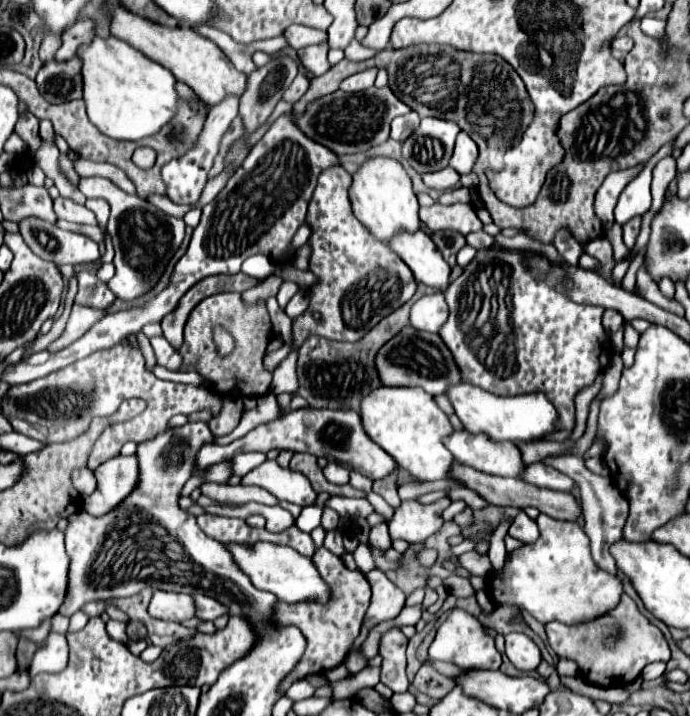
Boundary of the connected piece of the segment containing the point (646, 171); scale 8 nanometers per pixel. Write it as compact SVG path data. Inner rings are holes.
M669 142L660 148L659 152L649 159L639 176L625 186L625 190L621 192L614 209L616 223L623 225L635 216L643 216L651 208L649 186L651 186L652 181L652 170L661 159L667 154L671 154L671 146L673 146L673 142Z

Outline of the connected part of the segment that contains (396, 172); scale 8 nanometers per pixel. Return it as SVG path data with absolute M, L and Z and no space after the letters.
M371 158L353 174L353 184L349 188L349 198L353 206L353 214L367 226L369 234L379 242L389 244L401 232L417 232L421 230L419 220L419 204L417 196L411 188L411 180L405 174L403 166L391 158Z

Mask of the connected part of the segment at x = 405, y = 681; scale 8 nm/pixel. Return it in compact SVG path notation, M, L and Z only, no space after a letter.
M399 628L389 630L381 640L381 648L379 648L379 654L383 656L381 682L389 686L393 692L407 692L411 684L405 672L407 668L405 648L407 648L407 638L401 634Z

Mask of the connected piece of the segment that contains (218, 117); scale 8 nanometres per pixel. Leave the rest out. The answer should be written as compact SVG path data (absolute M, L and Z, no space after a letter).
M227 96L221 104L209 108L209 114L205 118L205 124L203 124L203 130L199 134L199 140L195 144L195 148L191 148L187 154L183 154L181 158L175 158L171 162L167 162L163 168L161 168L161 178L163 178L163 184L165 184L165 190L167 190L167 198L175 204L185 204L185 206L193 206L197 204L207 180L209 180L209 170L213 166L213 160L219 152L219 146L221 146L221 138L225 136L225 132L229 130L233 118L237 116L237 106L239 106L239 100L235 96Z

